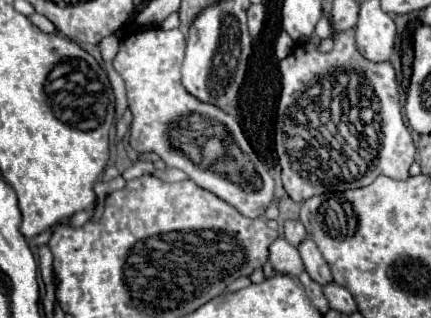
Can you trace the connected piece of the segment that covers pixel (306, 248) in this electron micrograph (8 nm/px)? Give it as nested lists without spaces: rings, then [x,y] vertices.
[[[305,239],[305,243],[301,243],[299,253],[301,253],[301,259],[303,259],[305,271],[309,273],[309,277],[311,277],[315,283],[319,283],[319,285],[329,285],[329,283],[333,283],[329,265],[325,263],[323,255],[319,253],[317,245],[315,245],[311,239]]]

